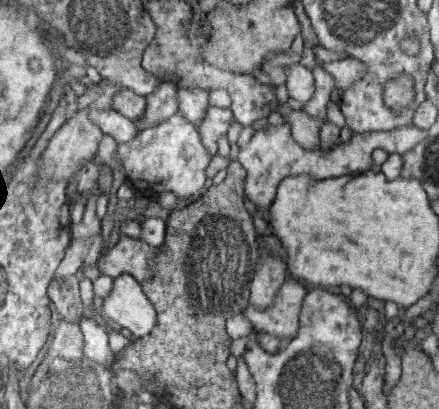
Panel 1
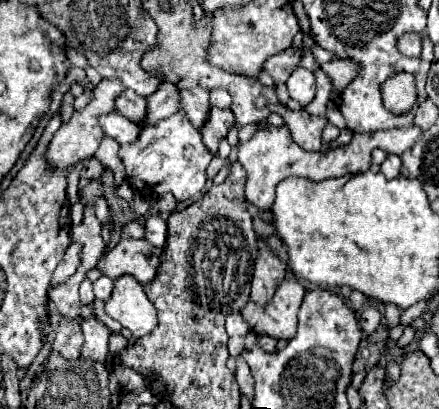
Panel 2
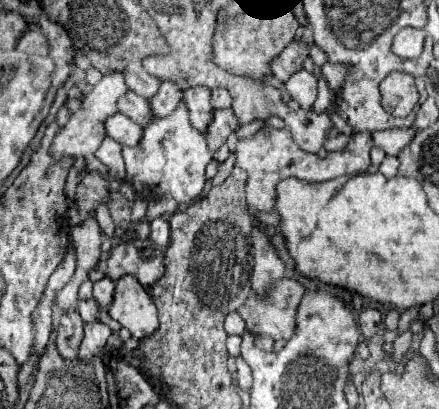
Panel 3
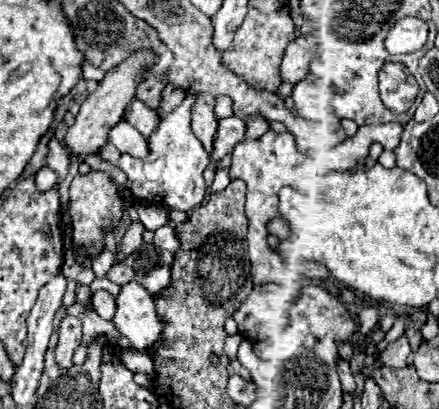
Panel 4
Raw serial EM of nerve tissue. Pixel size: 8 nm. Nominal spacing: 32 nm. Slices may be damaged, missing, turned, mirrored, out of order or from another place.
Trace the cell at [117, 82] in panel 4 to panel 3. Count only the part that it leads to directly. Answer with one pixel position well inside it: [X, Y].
[82, 135]

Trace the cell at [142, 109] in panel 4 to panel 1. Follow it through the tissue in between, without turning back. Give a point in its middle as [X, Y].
[129, 105]

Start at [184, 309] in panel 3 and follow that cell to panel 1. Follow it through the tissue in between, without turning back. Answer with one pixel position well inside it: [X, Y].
[201, 278]

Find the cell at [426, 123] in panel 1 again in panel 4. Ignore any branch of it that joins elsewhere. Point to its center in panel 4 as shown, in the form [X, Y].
[430, 107]

